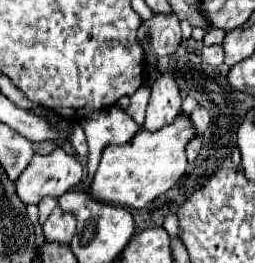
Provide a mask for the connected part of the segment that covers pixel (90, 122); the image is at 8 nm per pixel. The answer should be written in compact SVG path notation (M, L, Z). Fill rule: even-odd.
M119 106L97 110L85 116L81 120L81 126L85 130L87 144L89 144L89 152L87 152L89 174L95 174L95 166L101 158L103 148L123 146L141 130L139 124L135 124Z

